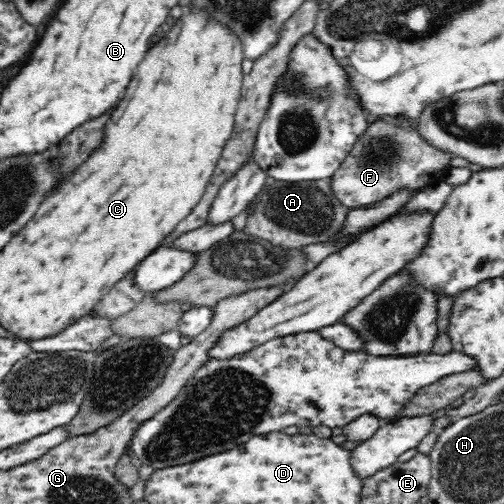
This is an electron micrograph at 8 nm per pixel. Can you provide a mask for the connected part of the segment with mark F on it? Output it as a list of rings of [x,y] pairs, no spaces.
[[[382,118],[371,124],[349,152],[350,156],[346,156],[344,164],[331,176],[331,191],[350,210],[384,200],[402,187],[420,190],[444,179],[451,156],[429,146],[417,129],[406,129],[405,124],[399,128],[394,124],[400,123]]]

